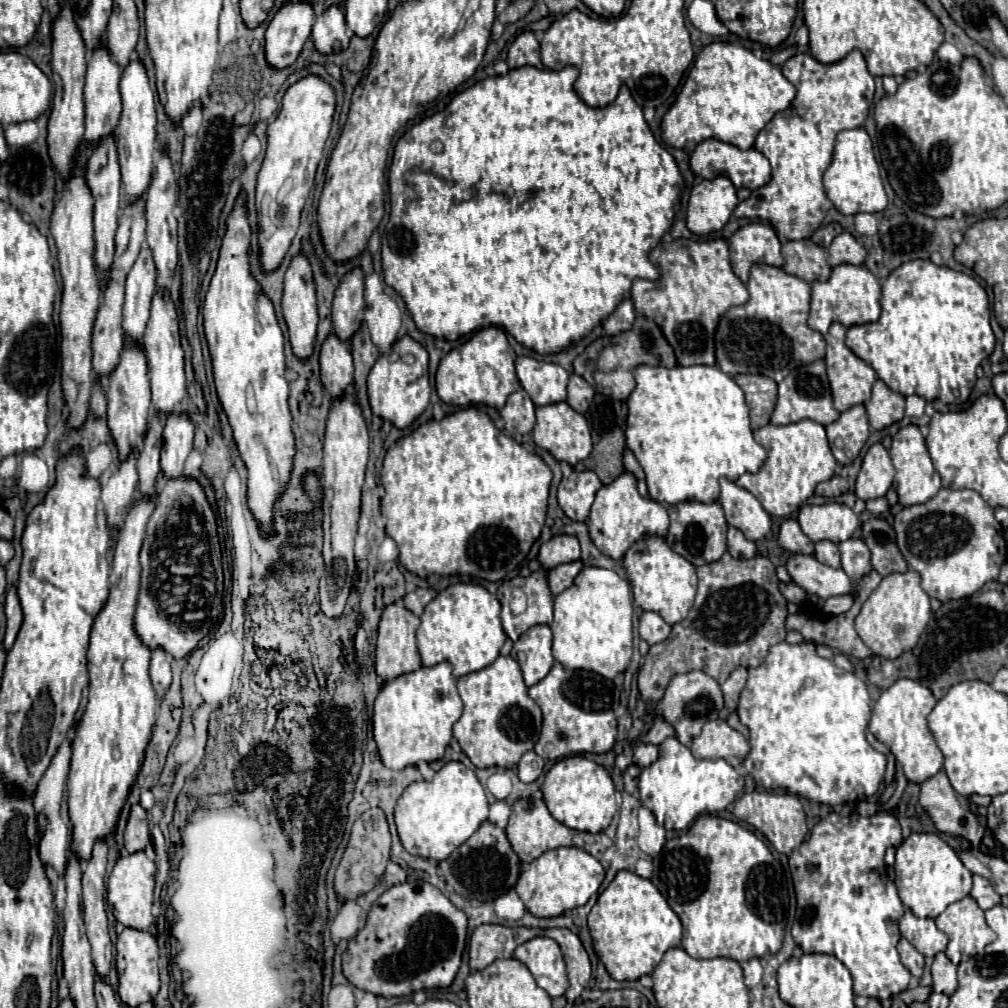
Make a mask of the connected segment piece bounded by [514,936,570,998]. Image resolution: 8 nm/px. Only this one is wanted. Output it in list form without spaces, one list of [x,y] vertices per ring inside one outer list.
[[[532,938],[520,944],[514,952],[514,958],[526,964],[532,972],[536,984],[550,994],[550,998],[558,998],[568,990],[568,976],[560,946],[552,938]]]

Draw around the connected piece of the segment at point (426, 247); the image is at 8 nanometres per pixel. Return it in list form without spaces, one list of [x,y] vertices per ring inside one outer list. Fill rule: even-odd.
[[[524,66],[510,70],[506,76],[480,80],[456,94],[442,112],[436,112],[420,124],[414,124],[398,140],[388,170],[392,210],[382,246],[382,272],[386,284],[392,286],[406,302],[420,332],[454,342],[476,330],[498,326],[512,334],[522,346],[538,354],[556,354],[570,348],[570,344],[580,342],[598,324],[602,324],[606,316],[610,316],[610,312],[614,312],[614,308],[626,298],[634,280],[658,280],[660,272],[650,262],[648,254],[660,244],[664,232],[668,232],[674,222],[674,204],[684,180],[672,154],[652,136],[642,116],[642,108],[632,100],[626,86],[620,88],[618,98],[612,104],[604,108],[590,108],[574,92],[574,80],[574,66],[566,66],[558,72]]]

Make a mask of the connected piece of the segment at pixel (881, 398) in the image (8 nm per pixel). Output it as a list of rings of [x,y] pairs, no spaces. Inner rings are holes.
[[[876,380],[872,388],[872,398],[866,402],[866,412],[870,418],[870,426],[874,430],[882,430],[900,422],[904,416],[904,396],[892,392],[882,380]]]

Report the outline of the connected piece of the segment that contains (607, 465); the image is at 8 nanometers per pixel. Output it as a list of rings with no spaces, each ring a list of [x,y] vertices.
[[[596,394],[586,418],[590,422],[590,428],[596,428],[594,432],[594,450],[590,454],[588,460],[578,462],[574,466],[576,472],[584,472],[584,470],[594,470],[600,478],[602,484],[610,484],[614,478],[618,478],[624,472],[622,466],[622,450],[624,450],[624,428],[626,428],[626,416],[628,416],[628,408],[624,402],[618,400],[610,400],[604,398],[602,394]]]

